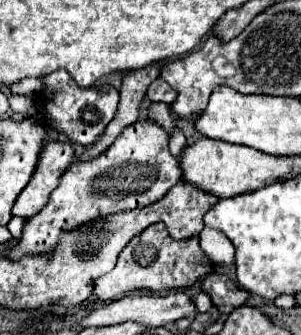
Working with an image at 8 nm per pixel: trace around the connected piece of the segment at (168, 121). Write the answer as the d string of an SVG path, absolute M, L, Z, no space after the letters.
M151 103L147 115L149 115L149 121L157 123L165 131L171 131L175 127L175 121L171 117L171 111L169 111L169 105L167 103Z

